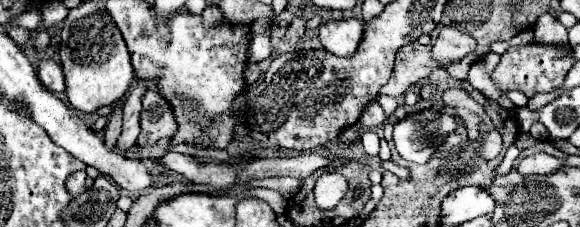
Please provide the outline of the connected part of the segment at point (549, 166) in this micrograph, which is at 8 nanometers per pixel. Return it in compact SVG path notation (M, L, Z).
M536 152L528 158L524 158L516 170L520 174L554 174L560 168L562 168L562 162L558 158L544 154L544 152Z

